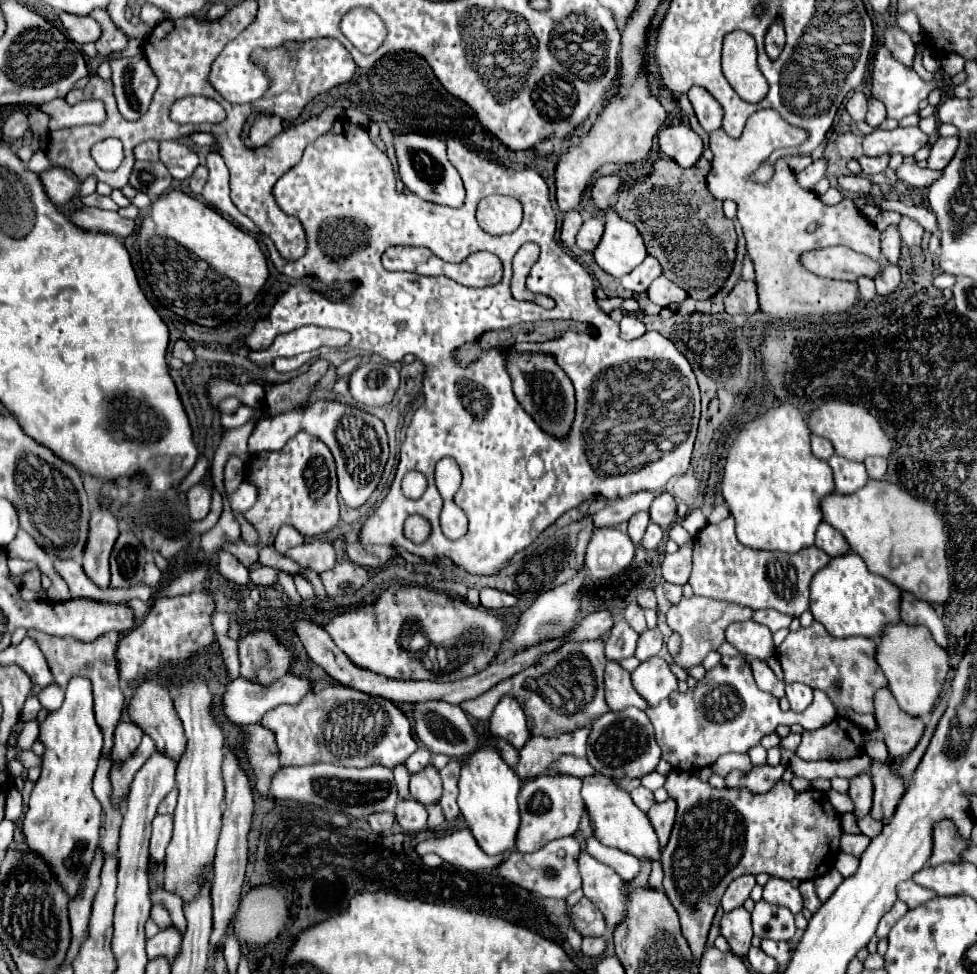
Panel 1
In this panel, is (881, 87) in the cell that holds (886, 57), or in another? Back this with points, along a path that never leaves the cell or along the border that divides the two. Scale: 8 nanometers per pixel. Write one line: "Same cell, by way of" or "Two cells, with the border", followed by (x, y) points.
Same cell, by way of (896, 83)

